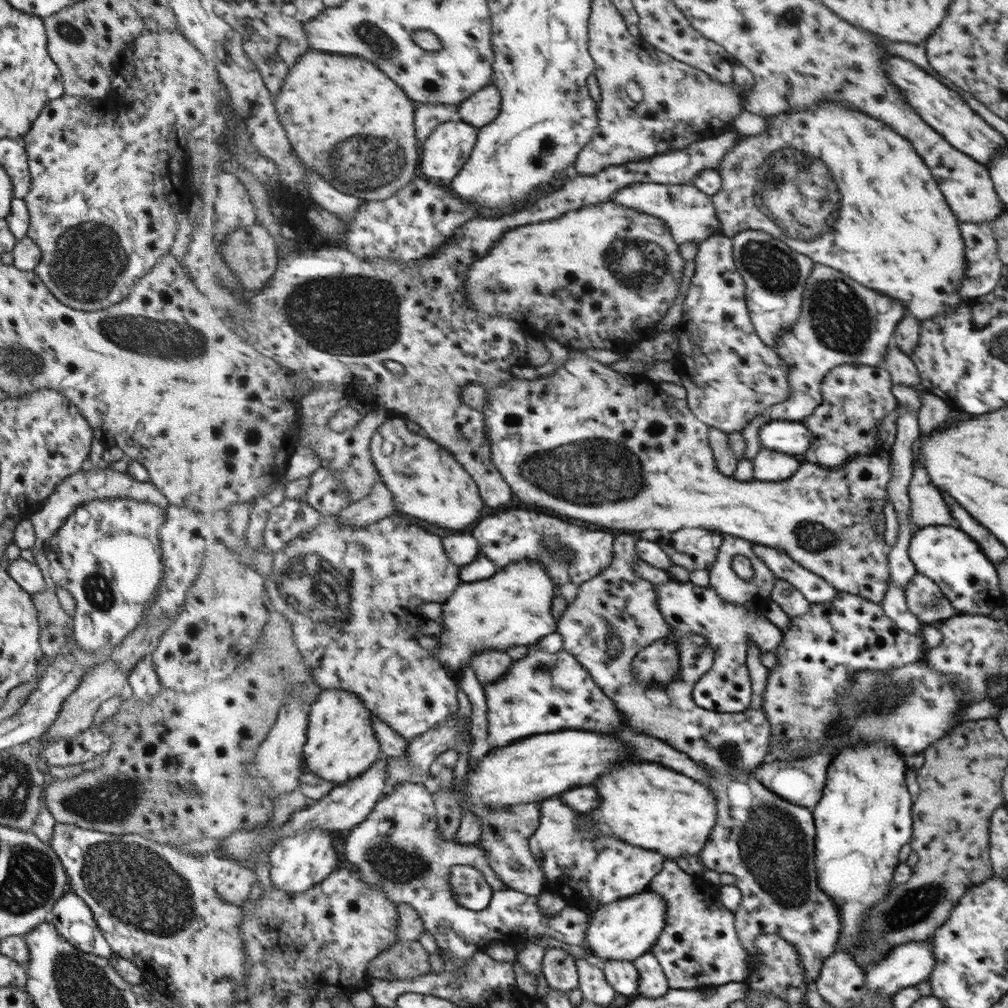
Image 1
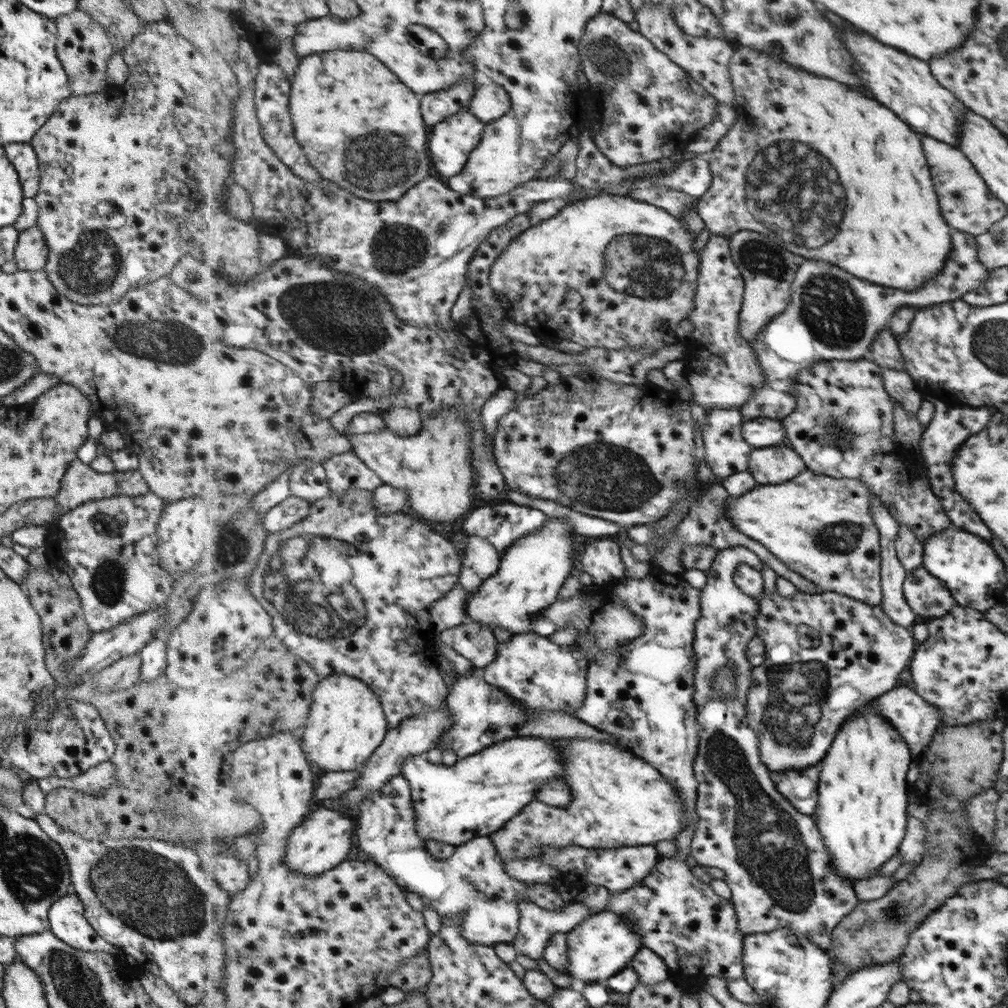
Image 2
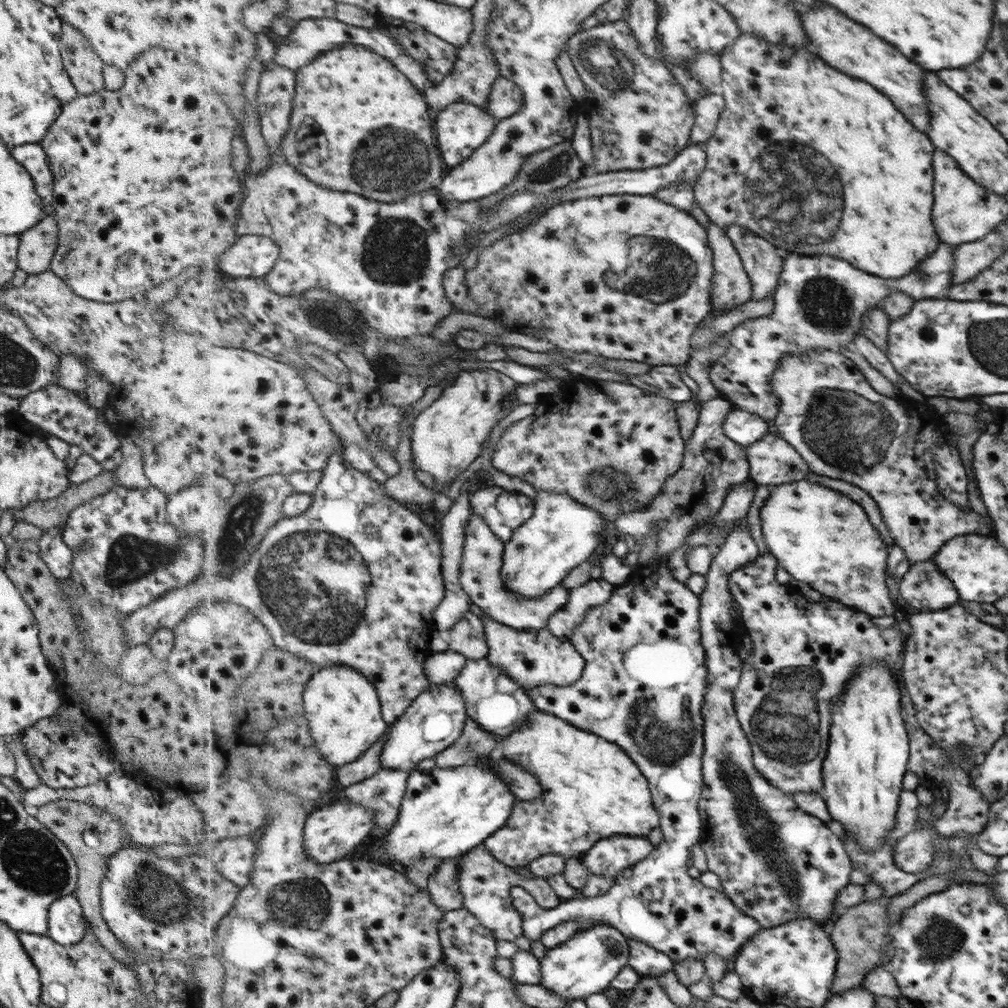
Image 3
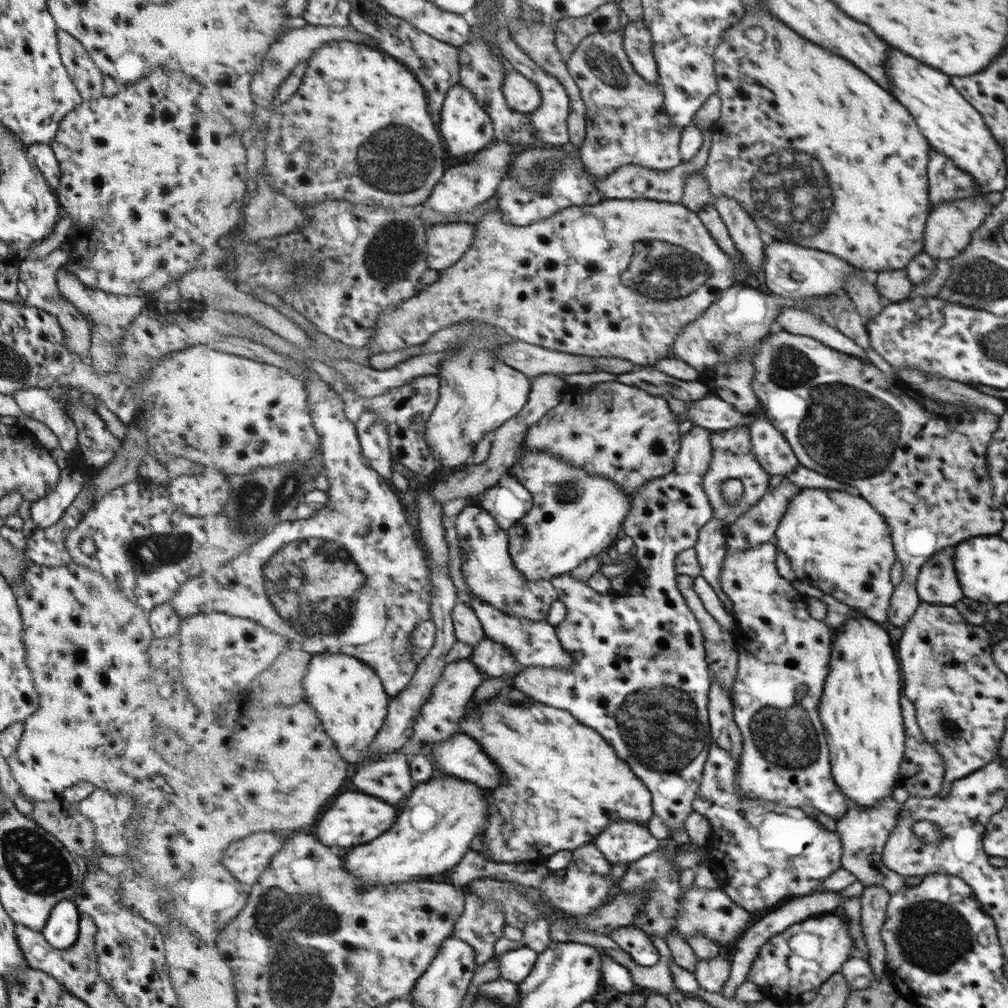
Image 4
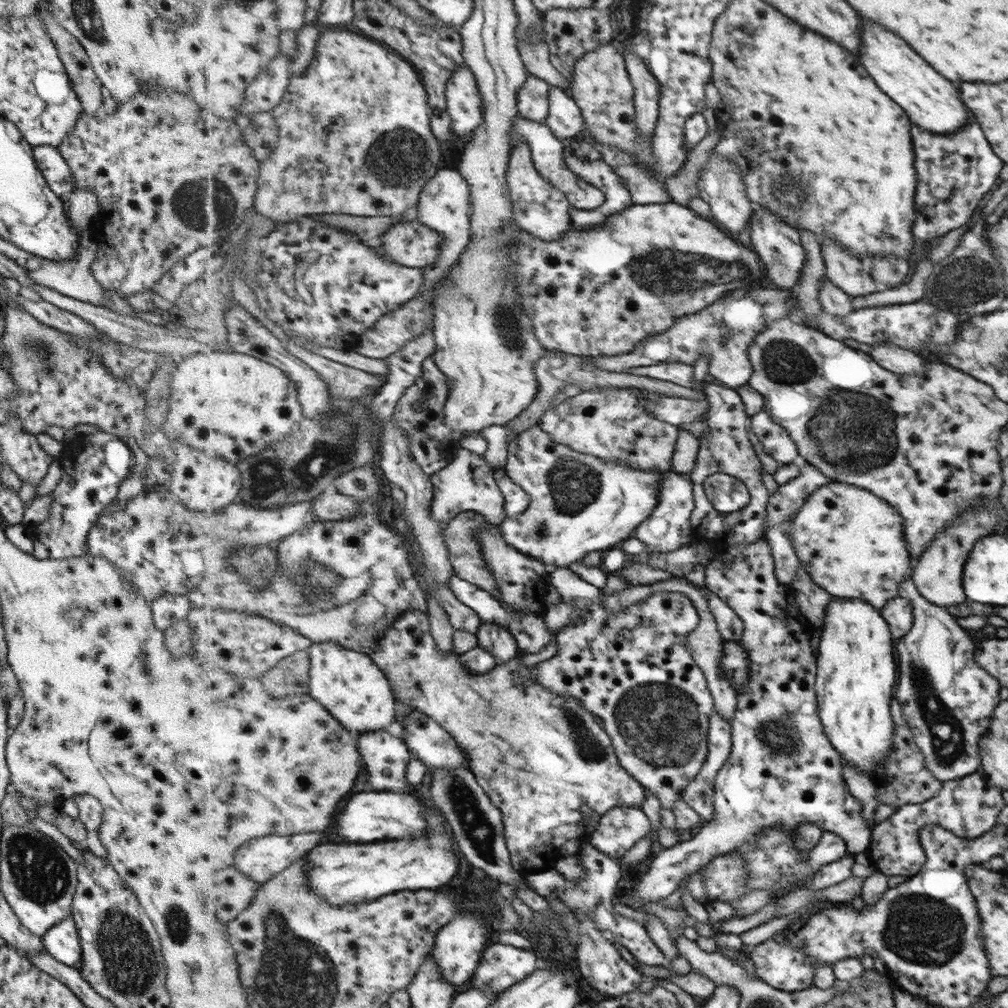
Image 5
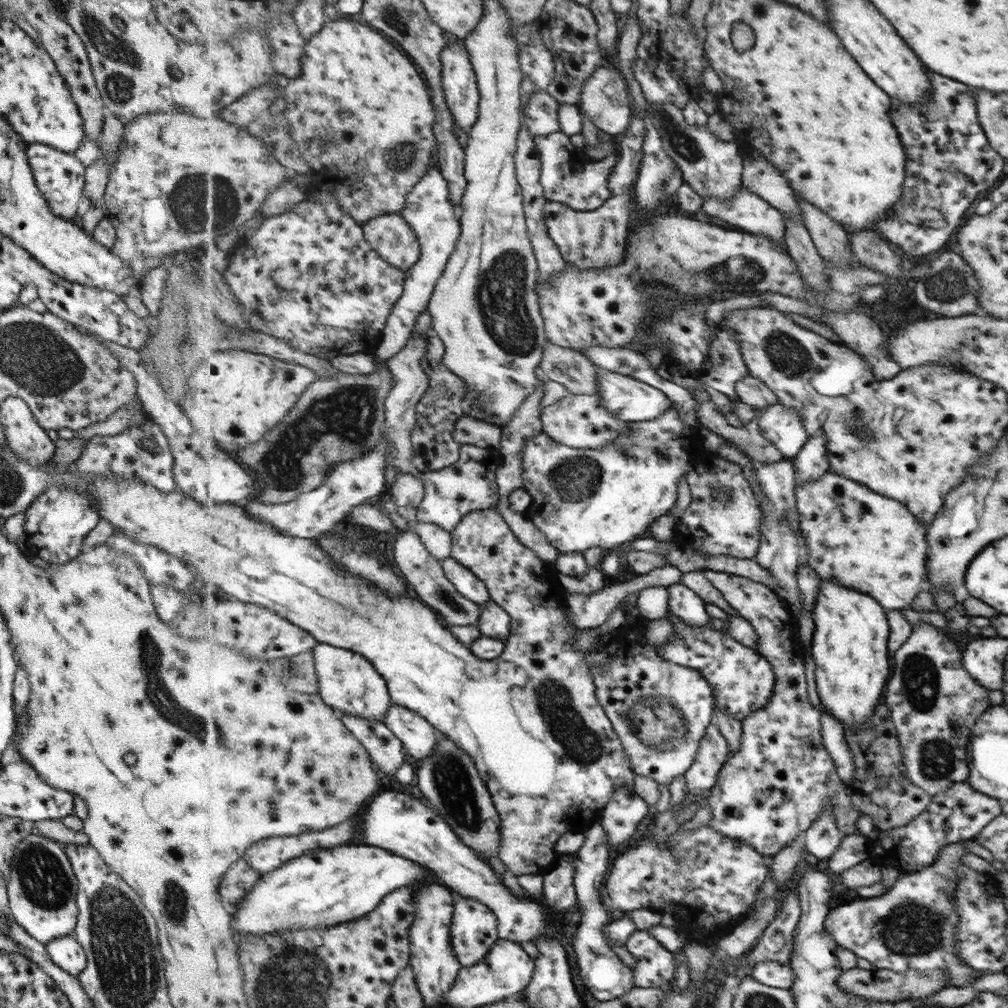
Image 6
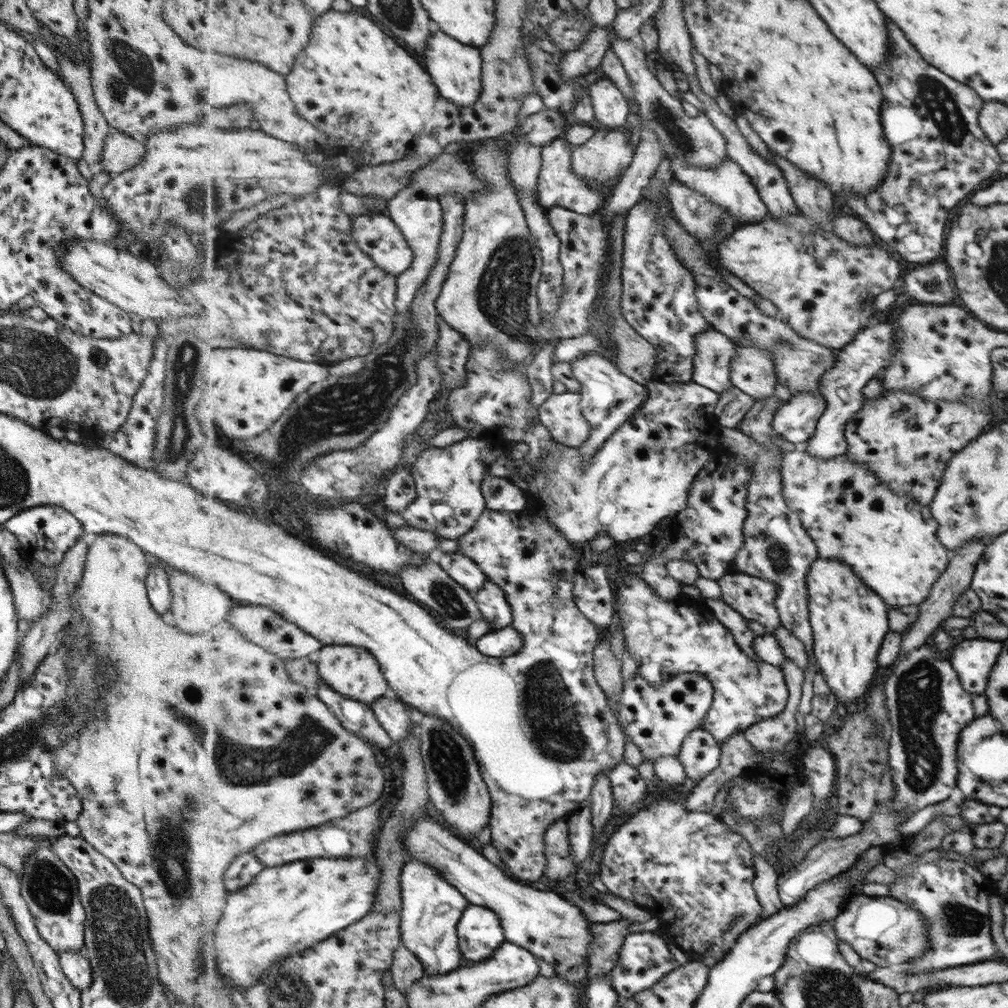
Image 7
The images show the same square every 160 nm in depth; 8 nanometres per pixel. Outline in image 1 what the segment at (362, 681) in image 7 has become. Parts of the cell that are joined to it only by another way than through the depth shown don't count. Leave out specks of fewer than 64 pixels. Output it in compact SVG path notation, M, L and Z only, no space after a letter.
M324 690L310 708L308 743L304 746L306 769L343 786L372 768L383 756L373 724L372 709L357 694L345 690Z

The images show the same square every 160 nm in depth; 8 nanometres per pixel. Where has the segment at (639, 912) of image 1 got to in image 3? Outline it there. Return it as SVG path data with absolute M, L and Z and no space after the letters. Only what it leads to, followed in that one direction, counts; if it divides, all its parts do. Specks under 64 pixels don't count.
M596 923L591 928L583 930L581 933L573 936L573 939L567 943L560 944L555 948L548 949L546 957L541 963L541 972L543 972L541 986L552 990L568 1000L576 999L587 1000L589 996L599 994L612 986L612 980L617 978L621 969L627 966L630 961L630 944L629 939L620 932L619 929L607 923Z

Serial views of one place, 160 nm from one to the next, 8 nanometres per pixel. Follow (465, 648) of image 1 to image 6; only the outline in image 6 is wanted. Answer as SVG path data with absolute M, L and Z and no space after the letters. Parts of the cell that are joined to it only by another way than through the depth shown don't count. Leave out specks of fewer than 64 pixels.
M676 404L669 407L659 418L643 422L630 422L630 424L635 427L635 431L630 435L621 435L620 438L612 440L612 443L609 443L607 447L600 449L573 448L553 440L553 437L544 432L527 441L523 454L523 468L526 488L532 496L532 506L525 514L545 534L547 540L559 551L559 554L583 552L583 550L589 550L593 546L599 546L601 549L612 549L614 546L621 546L623 542L631 542L631 540L642 538L643 534L649 530L649 526L652 526L657 519L665 516L668 511L676 506L676 502L680 498L681 479L694 467L695 462L702 459L706 450L702 436L693 427L685 424L682 412Z

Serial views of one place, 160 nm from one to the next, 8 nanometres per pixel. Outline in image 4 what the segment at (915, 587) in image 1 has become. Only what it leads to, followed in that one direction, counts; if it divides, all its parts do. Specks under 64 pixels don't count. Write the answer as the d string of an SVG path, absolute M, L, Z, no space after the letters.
M953 547L936 552L920 567L916 576L916 595L921 602L954 605L964 598L953 566Z

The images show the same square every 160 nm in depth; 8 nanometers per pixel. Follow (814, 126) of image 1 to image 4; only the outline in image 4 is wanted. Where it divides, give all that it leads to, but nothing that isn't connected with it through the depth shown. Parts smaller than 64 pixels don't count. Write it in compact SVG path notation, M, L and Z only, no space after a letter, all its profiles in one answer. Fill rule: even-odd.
M761 7L746 12L744 18L734 24L726 32L726 35L722 36L720 46L716 48L715 57L717 93L722 98L722 111L714 127L719 134L719 142L717 142L717 134L715 134L707 166L703 169L703 174L711 186L713 198L718 199L725 196L725 198L737 200L747 210L747 214L751 214L751 218L759 226L763 240L767 244L777 244L777 240L793 241L805 248L813 248L841 257L859 269L872 270L873 272L903 269L908 266L911 259L921 254L923 251L923 229L930 208L926 164L929 160L931 146L928 144L927 138L920 132L914 117L900 101L894 98L891 93L881 90L876 82L873 84L873 80L865 72L861 72L855 64L851 64L849 60L807 40L774 14L761 10ZM753 26L764 29L765 38L760 44L751 44L749 38L745 36L745 30L749 30Z

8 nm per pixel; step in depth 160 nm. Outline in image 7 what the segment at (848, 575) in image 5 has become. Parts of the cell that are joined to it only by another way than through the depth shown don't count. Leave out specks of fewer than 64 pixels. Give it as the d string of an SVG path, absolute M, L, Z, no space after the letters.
M798 449L784 454L781 469L784 479L784 499L787 501L789 508L793 509L793 512L799 513L804 527L808 529L808 533L813 537L813 540L816 541L818 551L820 552L819 558L839 559L845 564L848 564L865 580L865 584L869 584L869 588L873 588L873 590L877 592L877 596L881 596L881 600L885 600L885 604L888 608L907 606L908 604L918 605L928 598L932 584L936 582L940 574L946 569L950 559L949 550L939 541L939 525L928 506L919 505L911 497L893 492L892 489L888 487L888 484L882 483L869 470L867 465L856 463L847 455L837 456L831 460L823 460L823 458L811 456L811 454L805 452L803 449Z

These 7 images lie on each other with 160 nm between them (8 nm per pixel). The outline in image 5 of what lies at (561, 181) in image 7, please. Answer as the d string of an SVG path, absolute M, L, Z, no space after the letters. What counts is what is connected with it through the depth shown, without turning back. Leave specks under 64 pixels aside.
M518 116L514 132L512 132L512 140L513 144L527 143L531 147L532 159L537 171L543 175L543 178L547 178L553 187L563 191L573 207L580 210L594 210L605 203L606 196L599 188L589 184L589 182L579 180L579 176L575 172L571 172L565 158L566 146L563 144L563 140L558 139L546 123L535 122Z

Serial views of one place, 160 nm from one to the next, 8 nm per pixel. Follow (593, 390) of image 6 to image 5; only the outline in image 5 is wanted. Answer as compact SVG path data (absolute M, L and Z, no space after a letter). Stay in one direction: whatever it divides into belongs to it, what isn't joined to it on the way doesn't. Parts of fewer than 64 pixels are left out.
M545 351L543 357L535 362L532 371L535 372L535 378L537 378L537 382L539 382L539 394L535 396L535 400L531 400L531 406L529 406L527 410L523 410L515 420L506 424L513 432L506 436L508 445L520 432L529 430L531 427L539 424L539 419L547 411L546 408L552 403L555 394L563 389L566 384L567 386L570 384L582 386L582 389L585 391L593 391L597 388L636 388L650 390L651 392L667 395L668 397L708 400L708 396L704 390L685 388L674 382L657 380L657 378L651 378L650 376L637 376L629 372L603 370L595 363L590 363L586 357L570 355L569 353L561 351Z

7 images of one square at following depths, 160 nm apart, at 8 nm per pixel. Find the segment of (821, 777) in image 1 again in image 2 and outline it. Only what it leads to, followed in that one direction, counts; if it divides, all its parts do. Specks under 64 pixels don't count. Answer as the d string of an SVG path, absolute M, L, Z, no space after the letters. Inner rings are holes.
M906 687L893 688L892 691L885 692L884 695L871 700L869 706L897 730L897 733L903 737L904 743L908 745L909 752L918 758L926 749L928 742L932 739L932 735L941 722L939 711ZM821 763L809 766L807 770L772 771L776 788L801 812L814 817L819 800L819 772Z

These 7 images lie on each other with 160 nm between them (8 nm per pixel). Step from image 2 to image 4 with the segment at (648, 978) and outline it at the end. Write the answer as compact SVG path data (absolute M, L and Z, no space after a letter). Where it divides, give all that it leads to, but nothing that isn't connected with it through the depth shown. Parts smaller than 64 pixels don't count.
M637 925L621 926L613 930L613 938L623 950L626 950L635 962L646 967L652 967L659 962L659 950L653 946L649 935Z

